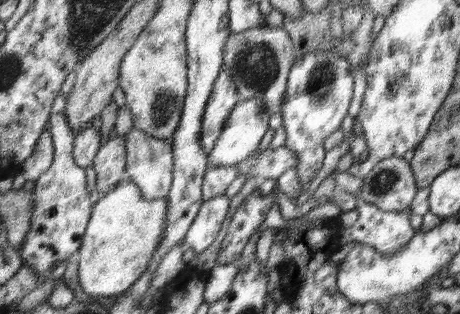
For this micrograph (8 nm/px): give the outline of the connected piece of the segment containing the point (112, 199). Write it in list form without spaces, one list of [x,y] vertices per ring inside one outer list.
[[[127,179],[100,197],[92,206],[78,250],[78,278],[84,292],[95,297],[111,297],[128,291],[152,263],[167,223],[167,198],[145,198],[138,186]]]

